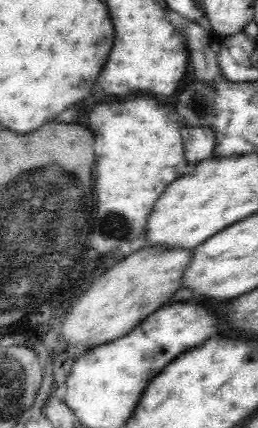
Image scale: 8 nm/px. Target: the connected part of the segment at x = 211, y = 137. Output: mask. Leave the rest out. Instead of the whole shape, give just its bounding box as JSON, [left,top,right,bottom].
[184,124,217,165]

